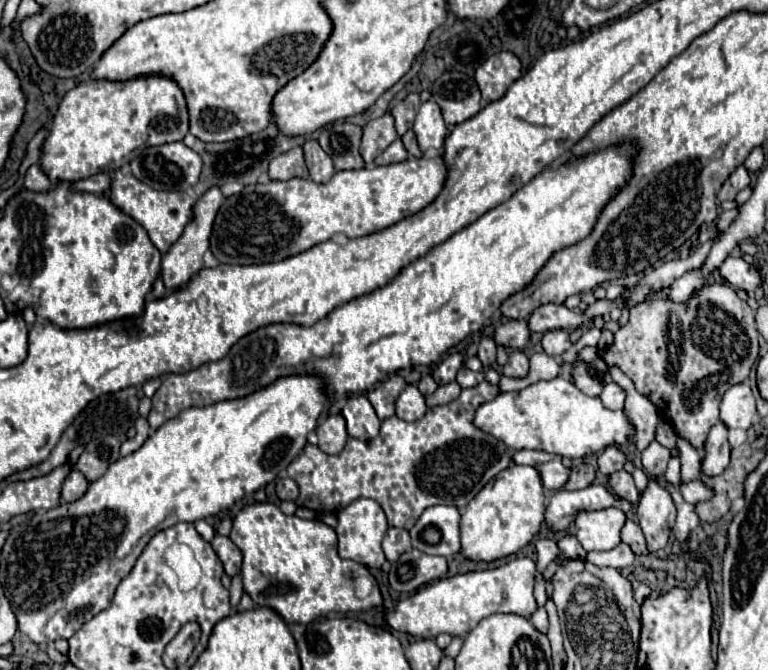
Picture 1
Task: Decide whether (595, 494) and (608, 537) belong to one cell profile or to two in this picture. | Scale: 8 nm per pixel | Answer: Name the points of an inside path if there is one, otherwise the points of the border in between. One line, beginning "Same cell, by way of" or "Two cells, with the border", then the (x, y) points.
Two cells, with the border (572, 528), (578, 513), (581, 512), (604, 510), (614, 506), (629, 514)

